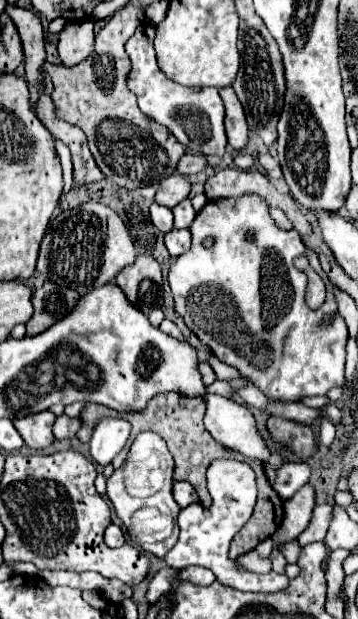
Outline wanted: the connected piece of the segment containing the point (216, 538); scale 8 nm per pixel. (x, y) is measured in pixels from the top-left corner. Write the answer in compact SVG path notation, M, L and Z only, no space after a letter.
M222 458L214 460L207 473L207 488L212 494L212 506L204 508L202 504L192 504L182 508L178 516L180 538L174 548L166 554L166 564L172 568L186 568L186 566L204 566L210 568L218 582L232 586L242 592L280 592L288 588L288 576L268 572L268 574L252 574L236 566L234 560L228 558L228 544L232 542L234 534L248 522L256 504L256 482L254 472L246 462Z

